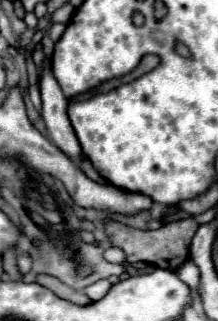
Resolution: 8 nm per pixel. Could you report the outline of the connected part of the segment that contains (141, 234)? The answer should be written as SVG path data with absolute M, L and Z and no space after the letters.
M192 217L178 219L172 223L164 223L156 231L132 229L132 227L118 223L118 221L112 221L112 219L104 221L104 233L108 235L108 239L114 247L120 247L124 251L128 263L144 261L144 263L152 263L160 269L172 269L172 271L176 271L188 259L188 247L190 247L190 241L192 241L196 229L198 229L198 223Z

